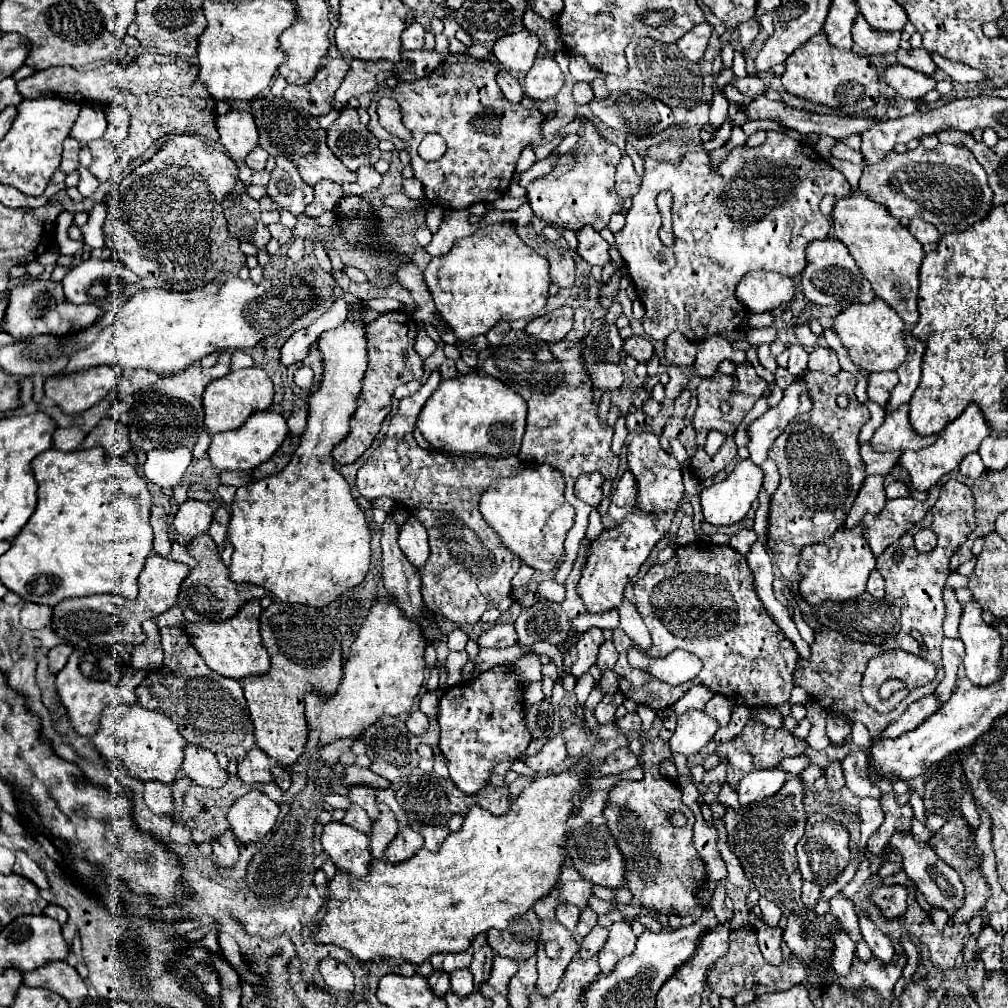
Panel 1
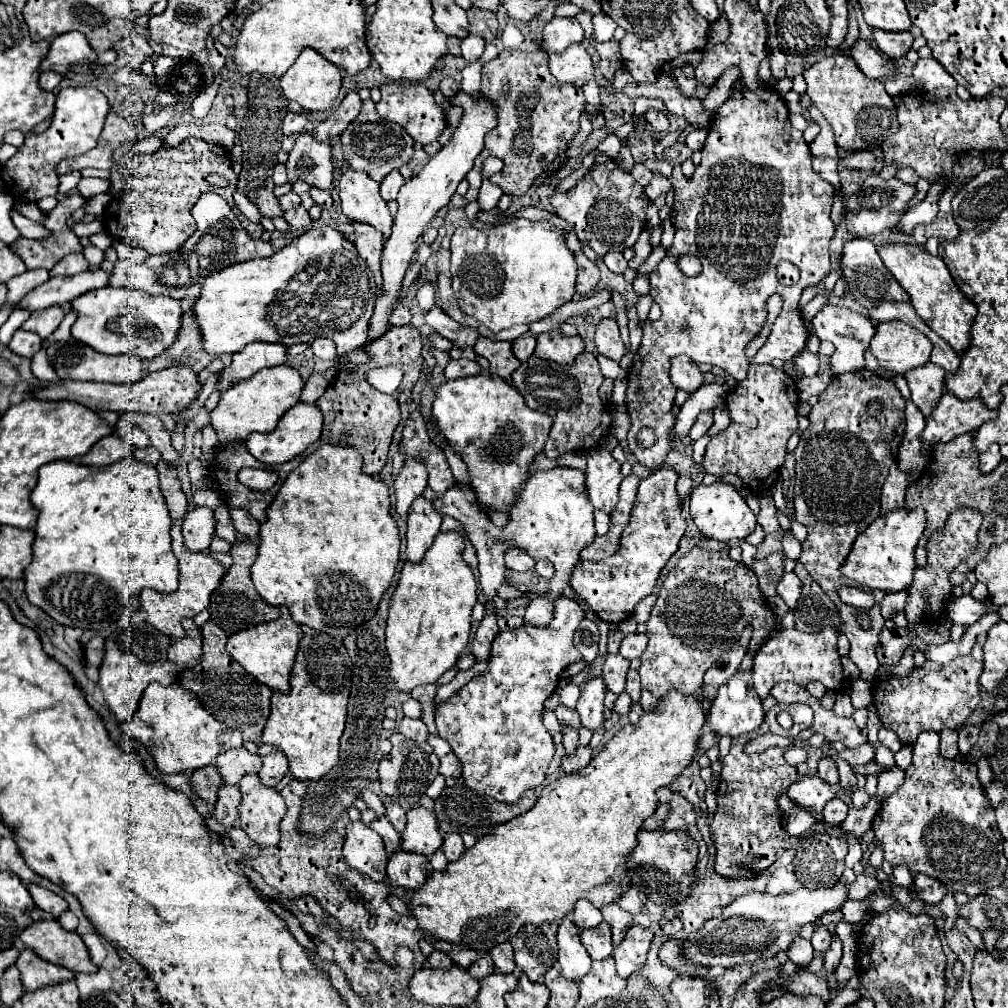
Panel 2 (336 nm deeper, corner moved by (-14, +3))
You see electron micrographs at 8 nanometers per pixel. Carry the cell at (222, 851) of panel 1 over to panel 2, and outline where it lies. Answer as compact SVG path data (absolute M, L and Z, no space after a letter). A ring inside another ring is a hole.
M222 785L218 791L218 803L216 803L216 819L224 827L234 827L238 821L238 807L240 807L240 789L238 785Z

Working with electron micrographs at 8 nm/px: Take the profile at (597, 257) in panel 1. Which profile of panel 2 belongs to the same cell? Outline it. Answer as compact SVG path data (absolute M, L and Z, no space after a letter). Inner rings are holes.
M610 251L610 253L606 253L606 255L604 255L604 263L606 263L608 269L614 271L614 273L622 273L622 271L626 269L626 259L624 259L624 255L622 255L620 251Z

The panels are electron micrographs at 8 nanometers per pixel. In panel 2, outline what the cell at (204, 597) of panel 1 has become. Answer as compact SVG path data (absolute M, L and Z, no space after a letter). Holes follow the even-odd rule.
M242 541L242 543L234 543L232 549L230 549L230 555L234 559L232 567L228 569L228 573L222 577L218 589L212 593L210 597L210 605L208 605L208 611L210 611L210 619L226 633L226 635L232 635L240 629L246 629L246 627L254 627L258 623L264 623L264 621L274 621L280 617L280 609L278 607L272 607L268 605L266 601L262 601L262 597L256 593L252 581L250 581L250 565L254 563L254 557L258 553L258 543L254 541Z

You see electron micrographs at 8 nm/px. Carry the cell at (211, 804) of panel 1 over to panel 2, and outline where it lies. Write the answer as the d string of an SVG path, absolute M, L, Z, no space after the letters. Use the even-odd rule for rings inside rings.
M214 765L202 767L192 773L192 789L198 797L202 797L206 803L216 803L218 801L218 789L222 785L220 773L214 769Z

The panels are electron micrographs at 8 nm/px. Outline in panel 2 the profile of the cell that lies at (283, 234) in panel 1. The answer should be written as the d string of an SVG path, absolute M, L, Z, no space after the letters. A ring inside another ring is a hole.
M296 207L296 209L286 211L284 213L284 219L294 229L308 229L310 227L310 221L312 221L310 215L308 215L308 211L304 207Z

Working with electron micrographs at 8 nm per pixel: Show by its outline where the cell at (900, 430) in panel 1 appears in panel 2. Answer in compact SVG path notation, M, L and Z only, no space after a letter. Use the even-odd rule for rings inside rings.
M946 391L934 411L926 417L926 429L920 433L924 443L936 445L946 443L962 433L976 431L984 421L996 417L996 411L986 409L978 399L960 401L950 391Z

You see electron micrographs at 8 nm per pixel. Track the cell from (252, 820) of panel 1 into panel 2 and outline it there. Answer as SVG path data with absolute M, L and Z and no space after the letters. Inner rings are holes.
M246 775L240 781L240 827L260 845L276 845L280 837L280 821L286 813L282 795L266 787L258 775Z

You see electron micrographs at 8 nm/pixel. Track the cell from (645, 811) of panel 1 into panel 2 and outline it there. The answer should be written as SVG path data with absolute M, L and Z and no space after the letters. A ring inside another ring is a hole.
M672 793L672 799L670 799L670 813L668 817L664 819L664 825L660 827L662 831L672 831L672 829L682 829L686 831L688 825L696 823L696 811L694 811L694 805L680 793Z

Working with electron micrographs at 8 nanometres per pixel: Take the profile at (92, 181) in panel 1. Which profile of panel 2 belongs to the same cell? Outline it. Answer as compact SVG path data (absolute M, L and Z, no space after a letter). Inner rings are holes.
M82 177L76 189L82 197L92 197L96 193L106 193L110 189L110 181L108 179L84 179Z

